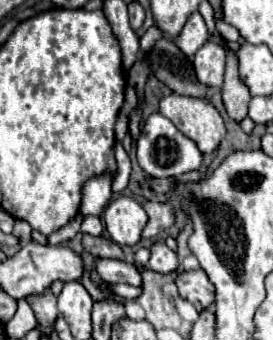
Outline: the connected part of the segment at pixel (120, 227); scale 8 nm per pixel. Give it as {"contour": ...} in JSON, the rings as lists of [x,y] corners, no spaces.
{"contour":[[[126,195],[110,201],[104,211],[104,223],[110,237],[118,245],[136,245],[142,237],[142,229],[148,223],[148,215],[142,205]]]}

